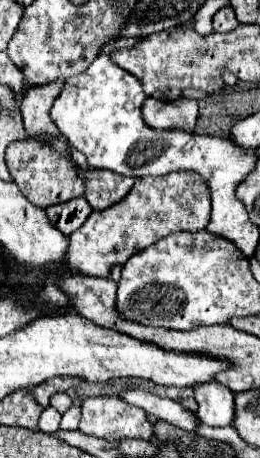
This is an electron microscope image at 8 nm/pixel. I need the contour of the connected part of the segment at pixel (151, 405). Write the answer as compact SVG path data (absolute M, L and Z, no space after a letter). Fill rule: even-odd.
M127 388L127 390L123 390L123 394L119 394L119 398L133 406L143 408L147 414L151 414L159 420L167 420L189 432L195 430L195 416L191 412L183 410L183 406L179 406L179 402L161 398L157 394L149 394L143 388Z

